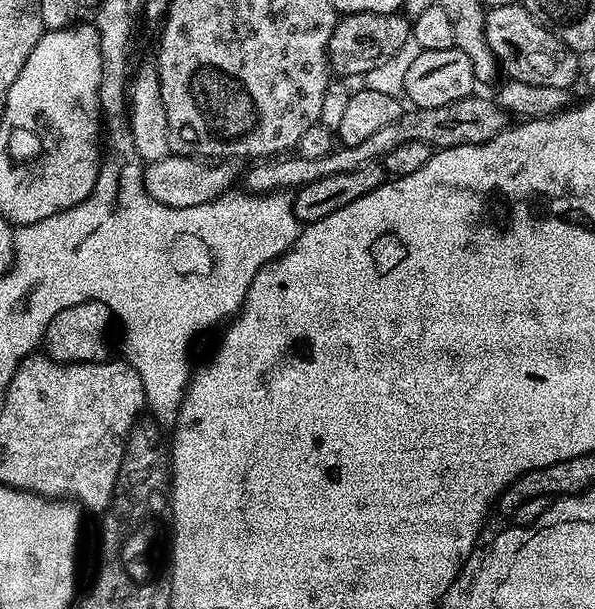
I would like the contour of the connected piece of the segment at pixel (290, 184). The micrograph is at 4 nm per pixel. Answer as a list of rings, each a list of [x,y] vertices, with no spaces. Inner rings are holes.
[[[477,97],[455,100],[451,104],[443,104],[443,108],[406,109],[399,120],[391,120],[391,124],[379,128],[379,132],[374,132],[369,139],[350,146],[338,145],[327,156],[315,156],[315,160],[300,156],[273,156],[268,160],[254,161],[250,165],[253,167],[245,174],[244,189],[250,194],[296,192],[315,180],[323,180],[323,176],[333,176],[335,172],[353,172],[355,168],[365,166],[368,162],[384,160],[391,148],[398,144],[407,144],[407,140],[423,140],[423,144],[443,150],[452,146],[483,144],[507,129],[511,118],[492,97]]]

